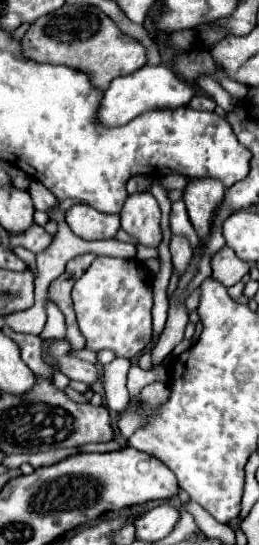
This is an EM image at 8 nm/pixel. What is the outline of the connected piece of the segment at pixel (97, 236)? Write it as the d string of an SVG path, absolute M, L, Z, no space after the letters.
M75 204L67 210L67 224L85 240L107 240L121 228L117 214L101 214L85 204Z

